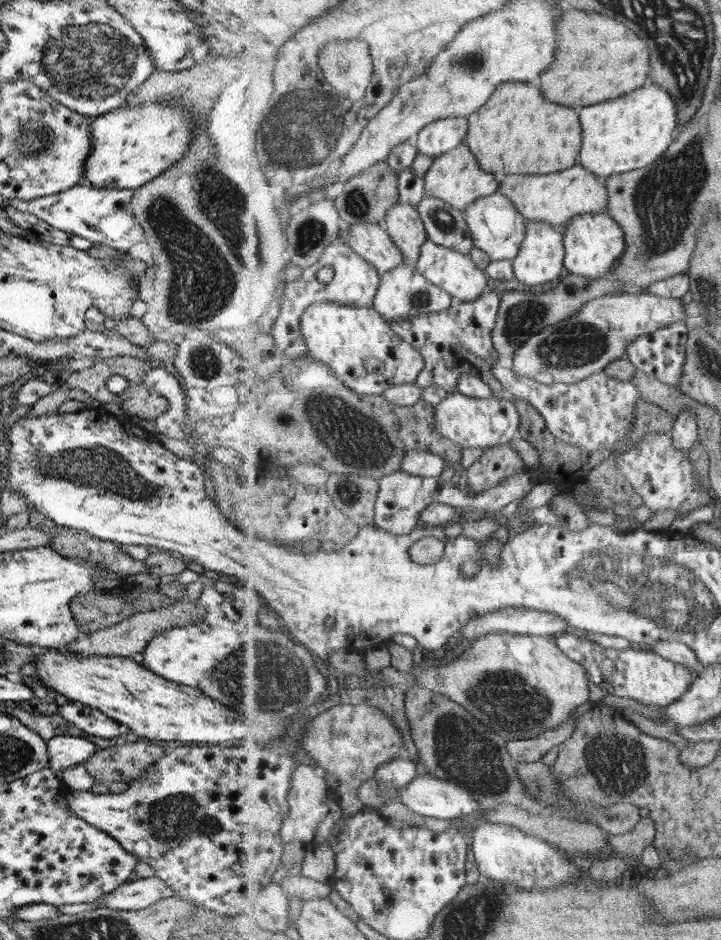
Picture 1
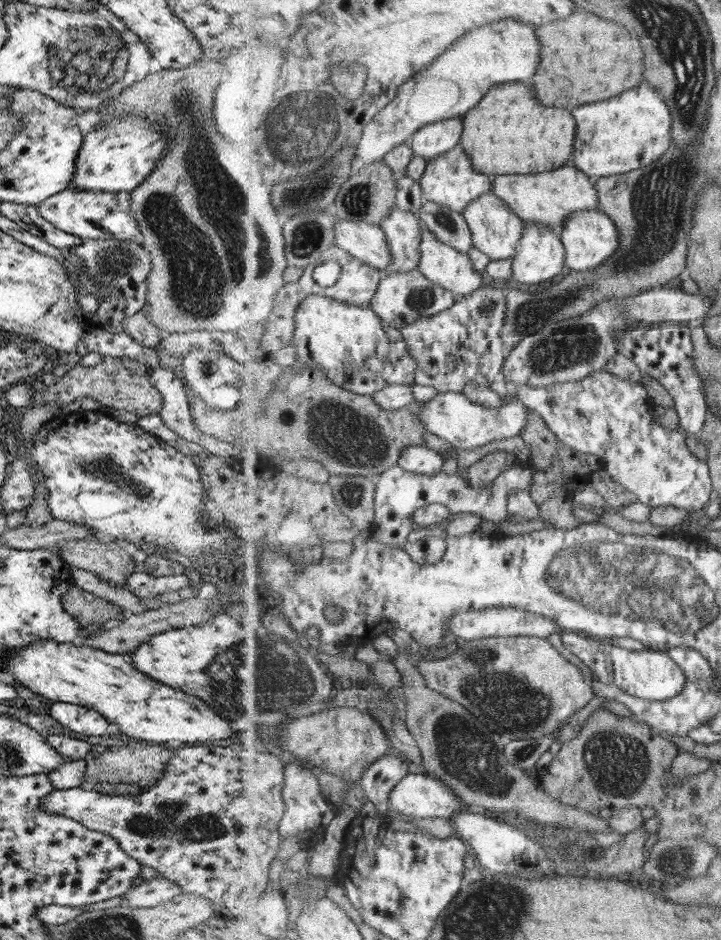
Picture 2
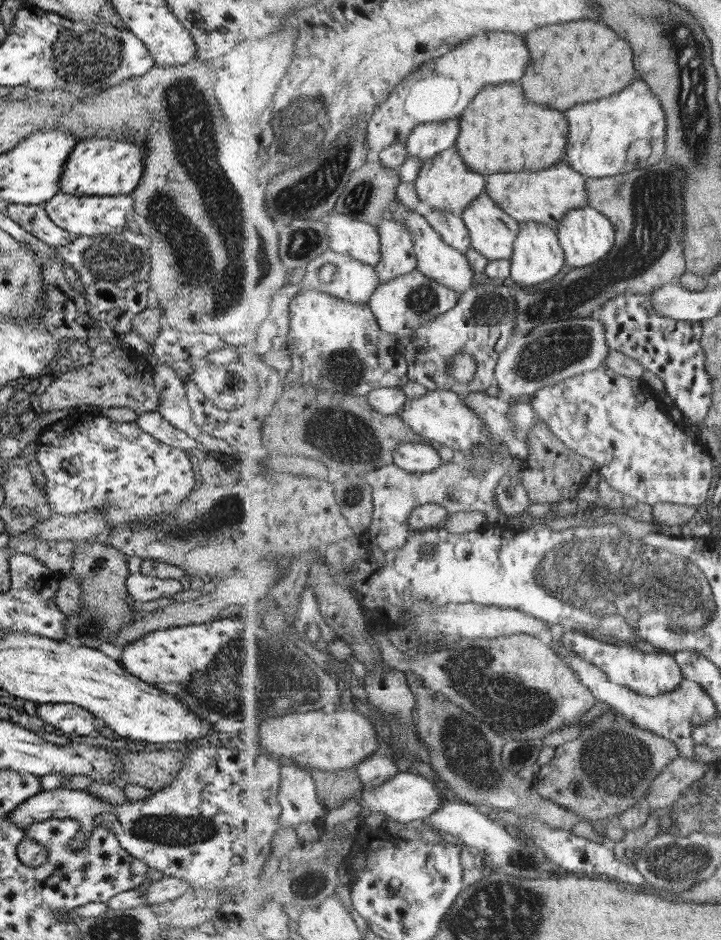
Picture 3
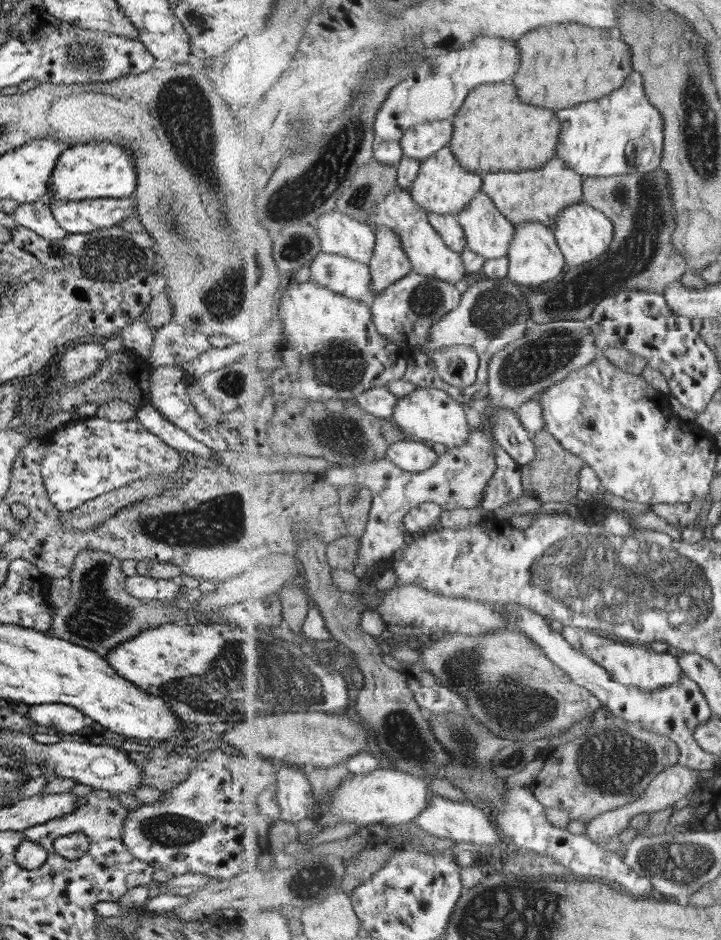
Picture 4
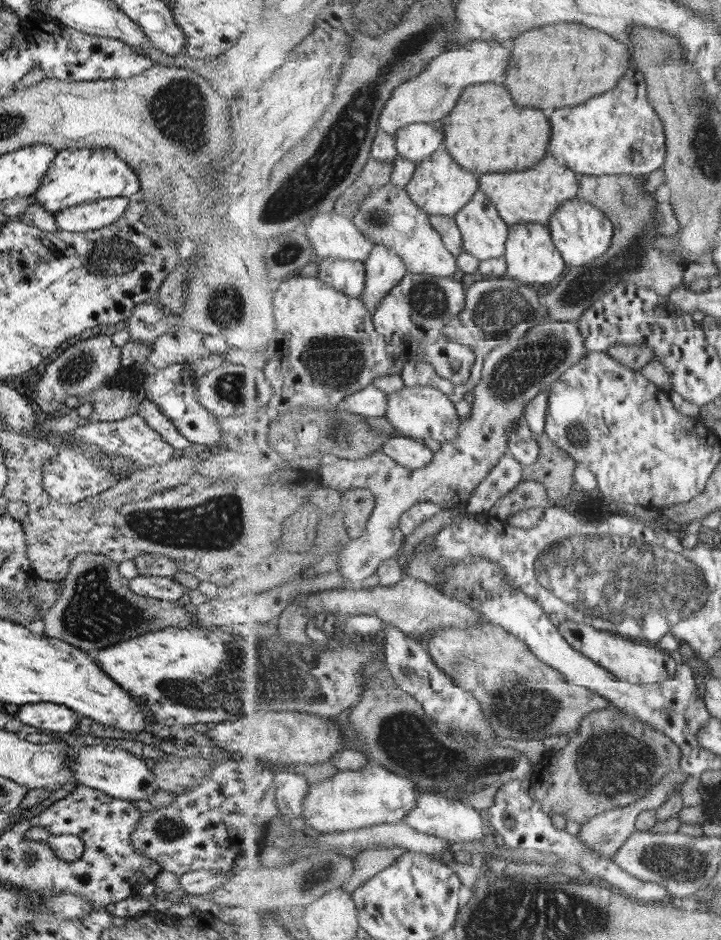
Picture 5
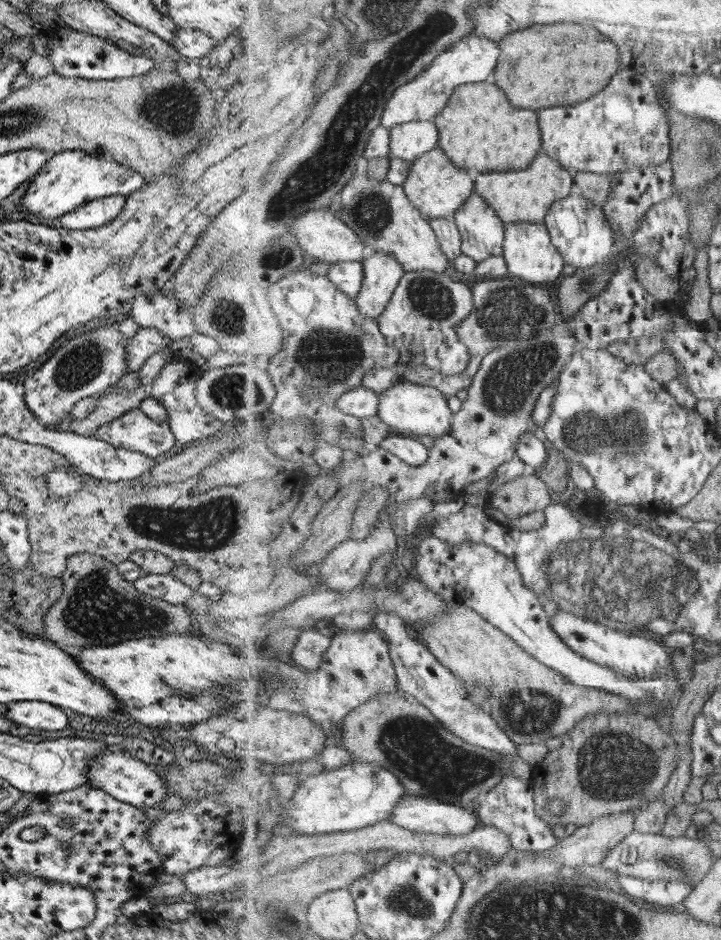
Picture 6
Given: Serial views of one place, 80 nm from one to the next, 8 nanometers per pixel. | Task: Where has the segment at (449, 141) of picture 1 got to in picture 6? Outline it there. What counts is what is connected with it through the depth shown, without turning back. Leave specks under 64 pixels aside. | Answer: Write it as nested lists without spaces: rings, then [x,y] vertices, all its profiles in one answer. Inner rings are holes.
[[[433,121],[401,124],[391,132],[391,157],[413,164],[421,155],[439,148],[441,134]]]

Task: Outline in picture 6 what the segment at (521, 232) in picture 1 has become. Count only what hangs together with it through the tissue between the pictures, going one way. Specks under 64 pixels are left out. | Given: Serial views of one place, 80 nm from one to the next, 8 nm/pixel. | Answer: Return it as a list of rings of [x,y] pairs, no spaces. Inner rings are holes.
[[[474,192],[452,219],[460,228],[464,255],[480,263],[504,254],[506,223],[485,197]]]

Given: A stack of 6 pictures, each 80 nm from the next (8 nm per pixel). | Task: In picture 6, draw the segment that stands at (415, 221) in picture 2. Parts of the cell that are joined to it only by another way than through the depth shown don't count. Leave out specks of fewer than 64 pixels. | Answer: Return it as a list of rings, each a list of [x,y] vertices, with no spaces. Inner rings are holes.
[[[380,251],[370,252],[364,259],[364,281],[355,299],[369,324],[378,325],[378,318],[390,303],[405,271],[394,256]]]

